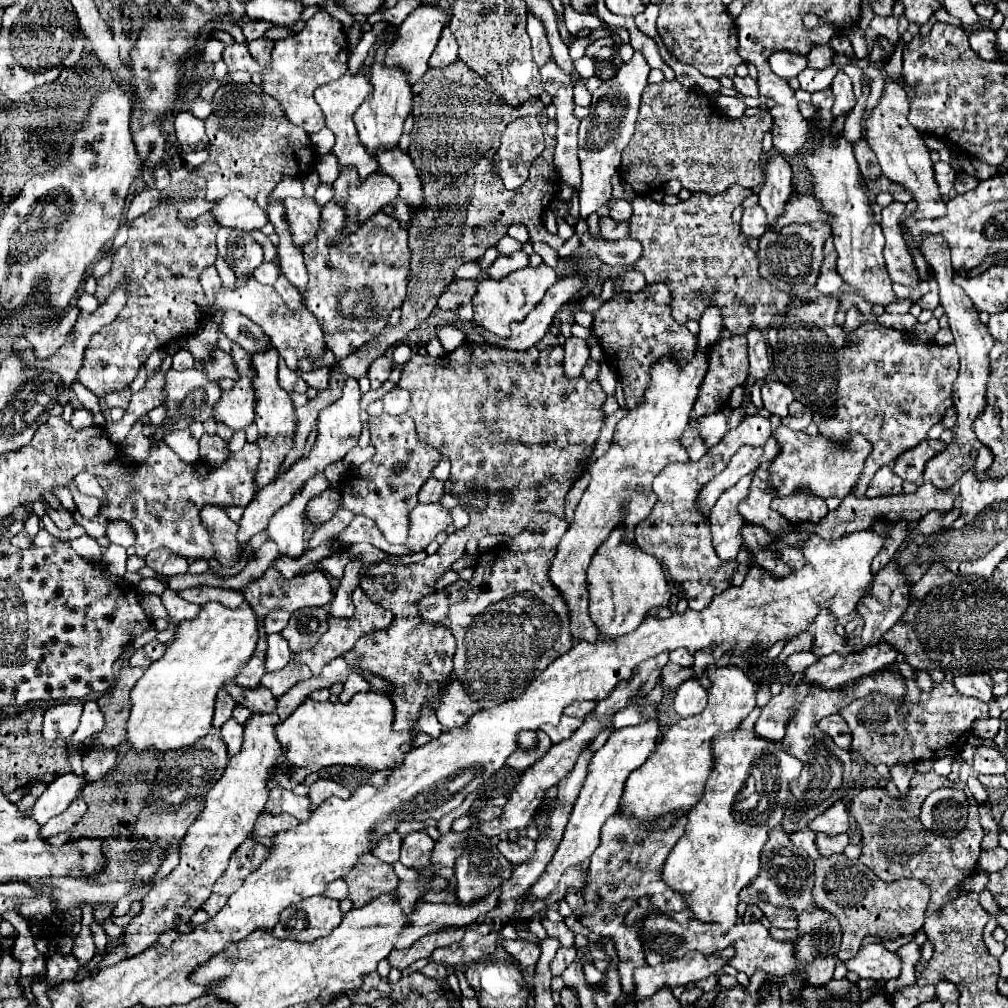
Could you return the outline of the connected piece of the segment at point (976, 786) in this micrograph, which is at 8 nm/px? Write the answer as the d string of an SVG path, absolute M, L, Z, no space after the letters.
M969 778L967 780L967 790L969 790L969 794L977 800L977 802L987 802L989 800L989 794L987 794L987 790L983 788L983 784L977 780L977 778Z

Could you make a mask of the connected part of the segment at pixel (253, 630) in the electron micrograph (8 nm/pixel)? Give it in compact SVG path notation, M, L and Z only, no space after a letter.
M209 602L203 606L195 620L187 620L179 626L175 638L167 642L165 654L145 668L145 674L137 680L131 690L131 714L127 722L127 742L141 754L143 750L155 750L155 758L163 760L167 752L179 750L203 738L213 724L215 696L223 688L225 680L233 680L239 668L251 658L257 644L257 616L243 604L237 610L229 610L219 602Z

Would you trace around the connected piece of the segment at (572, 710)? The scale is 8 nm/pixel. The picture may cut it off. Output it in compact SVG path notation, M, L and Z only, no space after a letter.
M577 702L577 704L569 706L569 708L565 708L565 710L563 710L563 714L567 714L567 716L575 716L575 718L583 720L583 718L585 718L585 714L587 714L587 712L591 712L593 708L595 708L595 704L591 704L591 702Z

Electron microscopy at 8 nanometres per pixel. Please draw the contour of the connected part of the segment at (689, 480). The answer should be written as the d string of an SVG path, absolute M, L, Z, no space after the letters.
M745 416L743 422L725 434L725 438L707 450L707 454L699 462L685 462L685 464L669 464L665 470L657 474L653 480L653 492L657 494L657 504L653 506L651 514L637 524L635 528L635 542L647 554L655 556L661 564L667 566L669 574L673 574L673 582L679 582L683 588L685 598L689 600L689 608L703 610L711 598L731 586L731 578L735 574L737 562L723 562L717 552L713 550L713 542L709 538L707 520L701 514L695 514L693 502L697 500L699 490L719 474L729 458L743 446L761 446L771 436L769 418L763 416Z

